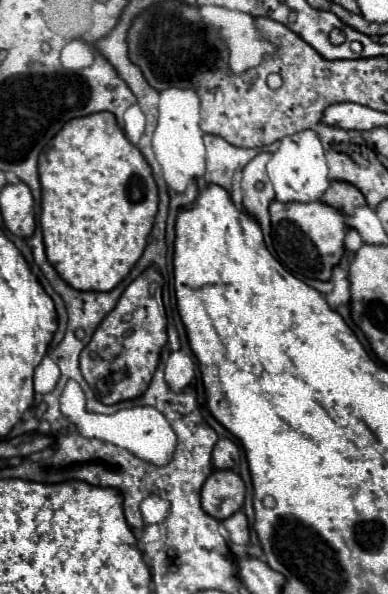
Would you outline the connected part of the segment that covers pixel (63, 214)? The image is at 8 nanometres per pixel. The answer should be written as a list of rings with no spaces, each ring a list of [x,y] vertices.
[[[112,112],[68,120],[38,158],[41,185],[40,226],[46,256],[66,284],[82,292],[112,290],[142,256],[158,212],[158,188],[142,152],[124,136]]]

